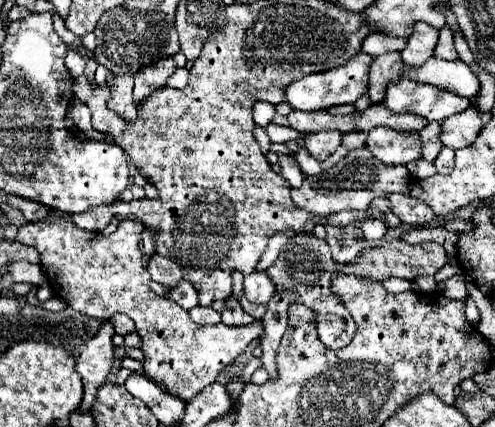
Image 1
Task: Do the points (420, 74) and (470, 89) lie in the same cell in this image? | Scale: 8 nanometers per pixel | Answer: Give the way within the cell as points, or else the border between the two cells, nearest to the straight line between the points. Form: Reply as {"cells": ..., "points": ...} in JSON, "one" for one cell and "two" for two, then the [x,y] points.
{"cells":"one","points":[[445,73]]}

